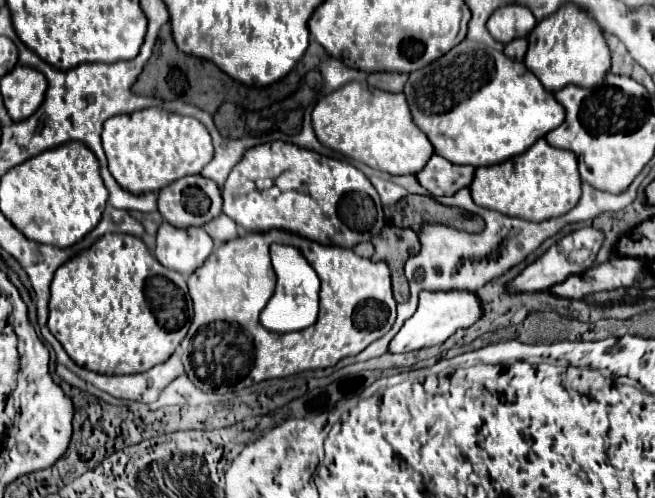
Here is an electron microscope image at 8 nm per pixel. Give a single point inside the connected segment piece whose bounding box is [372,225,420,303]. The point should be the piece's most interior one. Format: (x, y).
(394, 245)

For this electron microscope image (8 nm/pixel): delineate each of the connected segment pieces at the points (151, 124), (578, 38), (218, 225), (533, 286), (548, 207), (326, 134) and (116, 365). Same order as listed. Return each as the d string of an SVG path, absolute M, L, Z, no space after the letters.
M148 107L130 115L116 115L104 123L102 143L108 157L108 169L118 185L134 195L158 193L168 183L200 173L214 157L208 129L192 119L176 113Z
M566 3L564 7L560 7L556 13L552 13L550 17L542 19L532 33L528 35L528 53L524 57L526 67L540 79L540 83L544 83L546 91L560 91L566 85L578 85L578 87L596 87L602 83L606 71L610 71L610 49L604 43L604 35L598 27L598 23L588 17L584 11L580 11L578 7L574 7L572 3Z
M224 213L220 217L216 217L216 219L212 219L210 223L206 223L204 229L208 231L208 235L216 243L224 243L224 241L230 241L230 239L236 239L238 237L236 223L230 217L226 217Z
M582 227L578 231L568 233L558 243L554 243L542 257L538 257L532 265L528 265L510 283L510 291L518 293L518 291L542 291L542 289L550 289L552 285L562 283L570 275L580 275L582 271L588 271L594 265L594 259L598 255L602 243L604 243L604 231L596 229L596 227Z
M538 139L526 153L516 155L514 159L492 167L478 167L470 191L474 203L484 209L494 209L502 215L526 221L546 221L576 207L580 199L580 185L582 181L576 155L548 145L546 139Z
M350 81L322 97L312 111L312 125L322 145L390 175L418 173L434 153L428 137L412 123L404 93L380 91L366 81Z
M134 235L100 237L86 253L64 263L52 279L48 329L74 363L94 373L132 375L168 361L190 321L192 303L184 277L162 267Z

